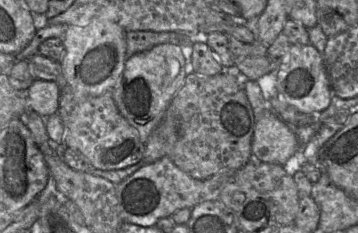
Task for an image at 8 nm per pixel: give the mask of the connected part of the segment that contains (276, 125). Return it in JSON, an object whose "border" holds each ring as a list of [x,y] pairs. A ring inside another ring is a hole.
{"border":[[[265,110],[253,134],[253,159],[284,165],[299,150],[298,139],[290,127],[272,110]]]}

